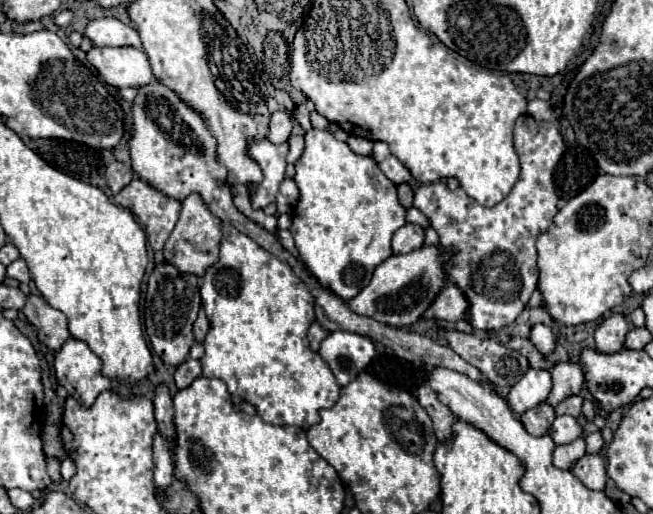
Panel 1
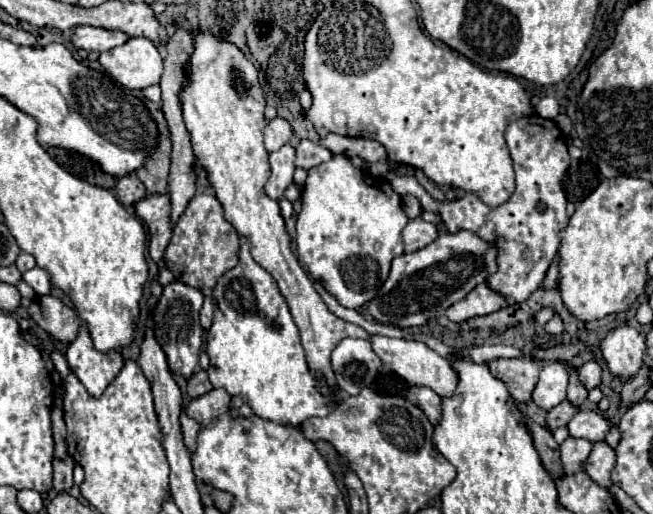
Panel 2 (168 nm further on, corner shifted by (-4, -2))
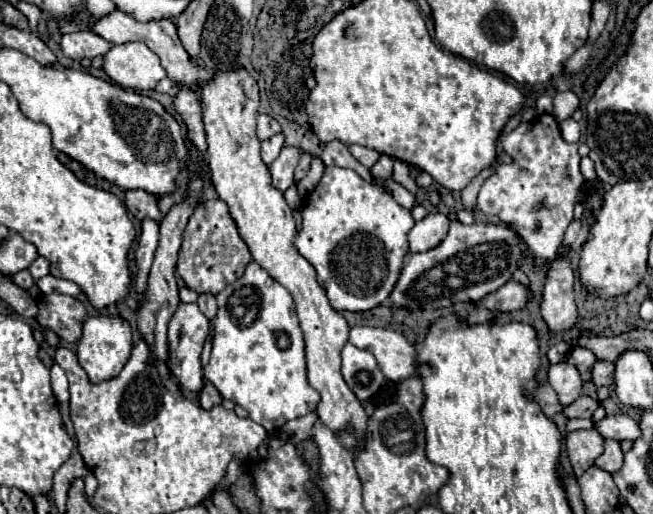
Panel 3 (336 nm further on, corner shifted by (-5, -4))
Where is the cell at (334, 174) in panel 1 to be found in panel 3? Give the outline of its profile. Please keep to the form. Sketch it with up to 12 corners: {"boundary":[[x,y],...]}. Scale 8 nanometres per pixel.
{"boundary":[[325,167],[295,247],[335,311],[389,297],[415,225]]}

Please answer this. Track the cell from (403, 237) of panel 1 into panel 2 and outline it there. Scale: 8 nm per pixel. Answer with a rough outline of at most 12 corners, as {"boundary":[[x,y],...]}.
{"boundary":[[412,219],[404,227],[404,251],[412,253],[438,237],[434,223]]}

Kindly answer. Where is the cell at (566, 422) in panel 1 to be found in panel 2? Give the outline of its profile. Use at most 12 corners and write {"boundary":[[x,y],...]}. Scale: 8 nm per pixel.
{"boundary":[[580,411],[568,423],[570,437],[604,441],[612,423],[602,413]]}

